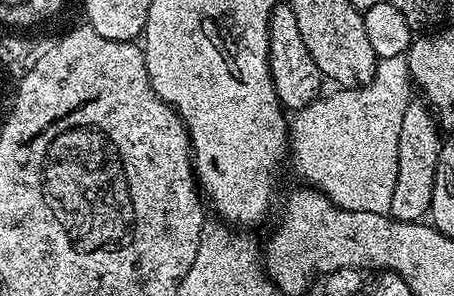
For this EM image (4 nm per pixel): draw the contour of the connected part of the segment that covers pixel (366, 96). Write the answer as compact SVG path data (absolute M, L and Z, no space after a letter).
M398 54L397 56L389 56L388 58L380 58L376 61L375 64L375 78L371 82L370 86L361 86L358 88L339 88L334 91L336 94L330 94L330 92L324 93L322 96L315 99L313 104L309 104L305 108L301 108L300 110L294 111L293 117L289 122L289 162L295 165L295 170L299 174L303 174L303 178L308 187L314 188L316 190L320 190L324 196L330 202L334 204L334 206L340 206L342 210L372 210L373 212L377 212L378 214L386 214L390 215L391 213L391 205L393 204L393 186L397 184L397 140L399 139L399 133L401 132L401 116L405 116L405 108L407 105L413 101L413 83L411 81L411 72L409 70L409 64L407 63L406 57L404 55Z

